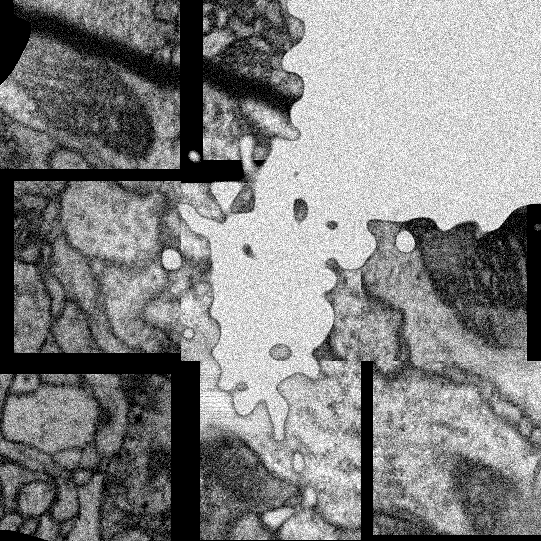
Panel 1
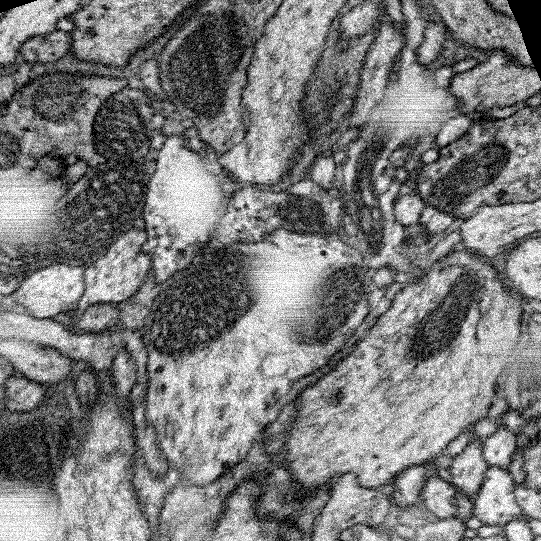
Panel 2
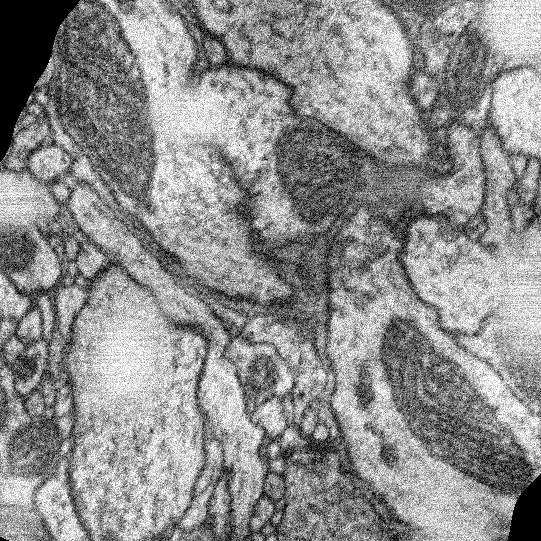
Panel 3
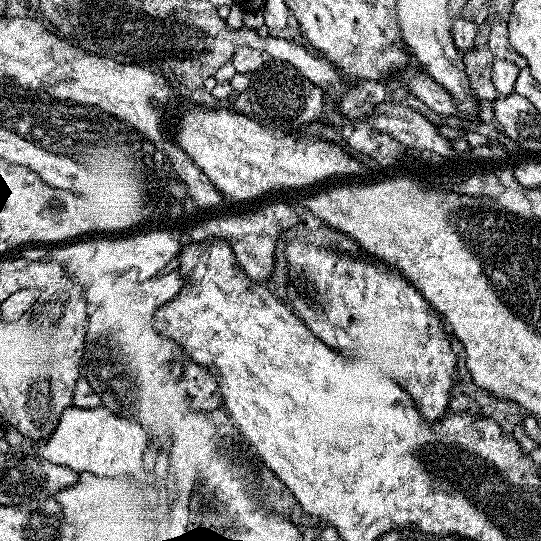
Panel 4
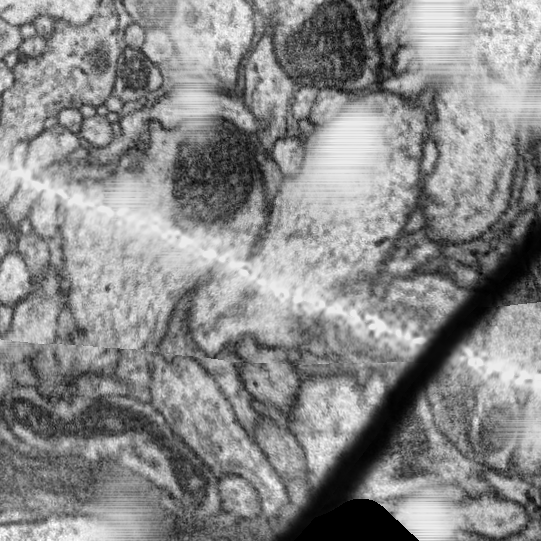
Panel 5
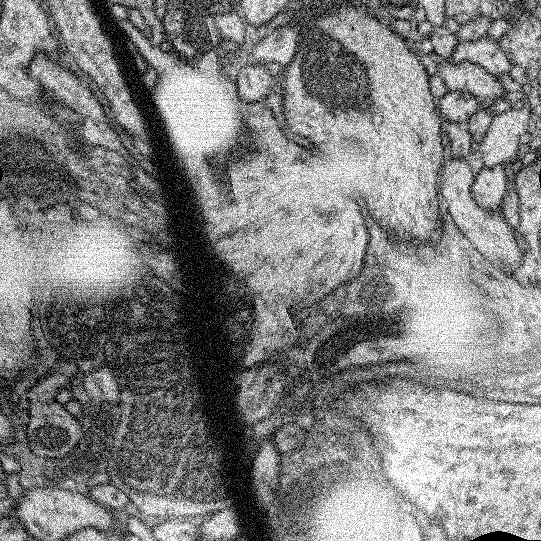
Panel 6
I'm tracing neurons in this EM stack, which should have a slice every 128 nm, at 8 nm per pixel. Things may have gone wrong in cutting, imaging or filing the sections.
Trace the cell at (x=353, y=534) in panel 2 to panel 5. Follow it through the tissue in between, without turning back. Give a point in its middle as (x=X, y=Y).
(x=13, y=281)

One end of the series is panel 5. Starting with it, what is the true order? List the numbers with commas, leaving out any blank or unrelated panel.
5, 6, 2, 3, 1, 4

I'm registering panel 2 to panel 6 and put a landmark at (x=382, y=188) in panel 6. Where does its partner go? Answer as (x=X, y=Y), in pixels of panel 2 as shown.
(x=291, y=444)

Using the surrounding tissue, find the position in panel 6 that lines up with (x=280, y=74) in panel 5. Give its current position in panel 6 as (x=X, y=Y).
(x=258, y=7)

